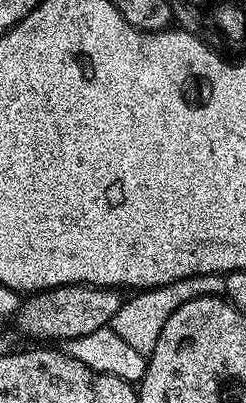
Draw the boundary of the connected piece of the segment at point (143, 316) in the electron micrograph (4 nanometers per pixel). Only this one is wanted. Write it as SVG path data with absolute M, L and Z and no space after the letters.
M202 273L200 276L189 276L188 279L177 280L176 283L162 285L159 288L141 290L123 300L108 327L118 338L124 340L128 347L148 357L155 349L162 322L166 321L172 312L194 298L219 296L224 292L225 278L215 273Z

